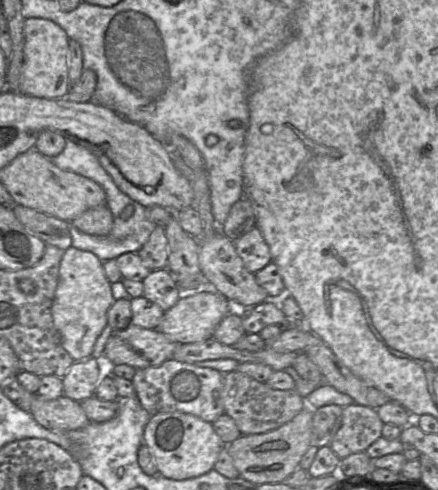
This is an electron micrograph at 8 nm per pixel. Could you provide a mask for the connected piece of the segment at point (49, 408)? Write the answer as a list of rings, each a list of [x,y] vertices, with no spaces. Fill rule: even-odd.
[[[34,394],[30,412],[33,418],[46,429],[55,433],[65,433],[85,427],[90,421],[86,416],[80,402],[62,395],[57,399],[44,399]]]

